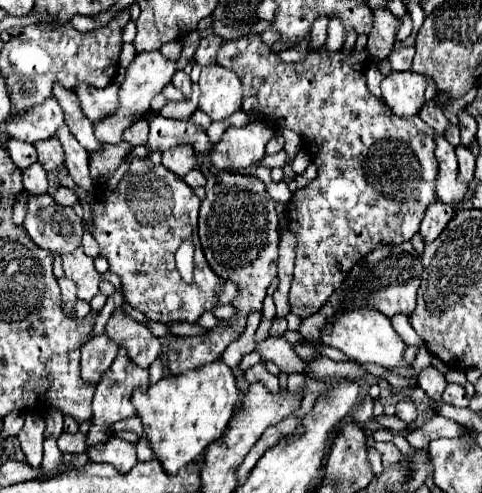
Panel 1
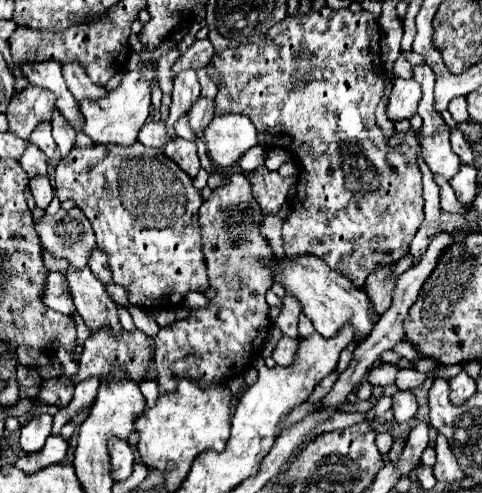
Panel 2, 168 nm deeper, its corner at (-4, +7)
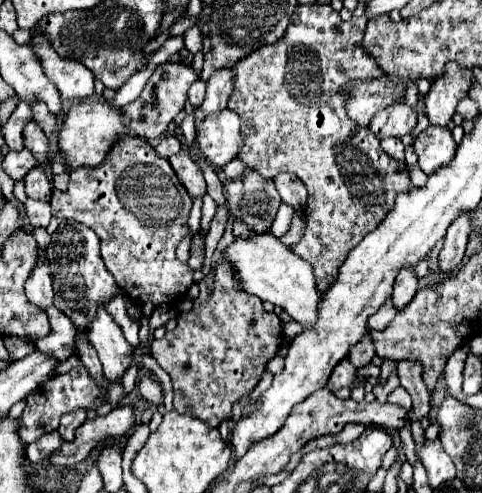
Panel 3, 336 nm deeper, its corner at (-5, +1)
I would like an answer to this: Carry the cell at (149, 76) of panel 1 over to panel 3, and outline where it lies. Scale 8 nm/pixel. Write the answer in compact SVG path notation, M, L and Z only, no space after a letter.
M78 100L70 106L70 110L64 114L60 132L58 132L58 148L62 152L66 172L74 172L78 168L88 166L100 166L106 158L110 146L118 140L120 132L128 132L128 128L120 120L120 110L110 108L104 100Z

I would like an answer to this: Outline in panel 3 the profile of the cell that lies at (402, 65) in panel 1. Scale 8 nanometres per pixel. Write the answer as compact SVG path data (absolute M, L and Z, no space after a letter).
M428 126L414 142L418 154L418 166L424 174L432 174L436 166L442 166L454 158L456 142L446 126Z

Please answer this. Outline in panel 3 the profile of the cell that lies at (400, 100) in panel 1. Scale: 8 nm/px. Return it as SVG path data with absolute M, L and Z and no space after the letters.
M392 104L386 110L380 110L368 128L376 134L376 138L402 138L410 134L416 126L416 114L408 104Z

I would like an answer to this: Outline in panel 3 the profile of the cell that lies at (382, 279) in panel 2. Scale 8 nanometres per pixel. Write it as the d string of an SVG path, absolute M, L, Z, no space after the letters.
M386 300L386 304L382 304L380 310L368 318L368 326L372 330L386 330L386 326L394 320L394 314L396 310L392 306L392 300Z

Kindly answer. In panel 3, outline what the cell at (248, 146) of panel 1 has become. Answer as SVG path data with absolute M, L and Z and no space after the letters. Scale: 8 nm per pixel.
M222 110L214 118L204 118L196 126L196 144L200 156L208 160L214 168L222 168L232 158L236 158L242 136L240 136L240 118L232 110Z

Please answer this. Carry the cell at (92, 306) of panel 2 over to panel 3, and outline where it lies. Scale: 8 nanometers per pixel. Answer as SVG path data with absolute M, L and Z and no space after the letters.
M98 308L98 316L92 320L88 330L88 338L98 352L106 380L120 382L132 364L132 346L104 308Z

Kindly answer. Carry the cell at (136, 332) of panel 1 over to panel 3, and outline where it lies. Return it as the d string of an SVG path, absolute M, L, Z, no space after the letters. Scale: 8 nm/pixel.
M80 366L78 370L70 370L66 374L60 374L52 380L48 380L46 384L38 386L36 390L32 390L26 396L26 408L24 408L24 414L20 416L20 422L22 422L20 436L26 442L34 442L42 434L54 432L64 414L70 414L70 412L76 412L76 410L96 410L104 400L110 400L112 404L116 404L120 398L122 398L122 384L110 384L108 394L104 394L96 386L96 382L88 376L86 368Z

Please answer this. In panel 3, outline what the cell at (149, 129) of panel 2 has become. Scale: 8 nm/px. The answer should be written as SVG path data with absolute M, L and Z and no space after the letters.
M162 136L160 138L160 144L156 146L156 152L162 156L162 158L170 158L170 156L174 156L174 154L178 154L182 150L182 142L180 142L180 138L176 138L176 136Z

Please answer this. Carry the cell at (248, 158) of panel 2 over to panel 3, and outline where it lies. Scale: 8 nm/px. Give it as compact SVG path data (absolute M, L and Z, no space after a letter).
M230 160L224 168L222 168L222 174L226 176L226 178L238 178L242 172L246 170L246 166L240 162L240 160Z

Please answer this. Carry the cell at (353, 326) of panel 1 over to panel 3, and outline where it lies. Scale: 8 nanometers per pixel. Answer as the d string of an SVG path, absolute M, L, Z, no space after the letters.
M256 234L252 238L234 236L234 242L224 250L224 258L232 264L234 280L240 290L260 298L262 302L268 300L274 306L284 308L302 326L316 322L318 318L316 306L322 294L316 290L312 268L306 260L298 258L290 248L286 248L276 236L272 234Z

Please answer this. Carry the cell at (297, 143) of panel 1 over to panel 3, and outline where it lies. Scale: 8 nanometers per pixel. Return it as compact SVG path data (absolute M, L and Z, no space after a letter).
M278 174L272 180L274 180L276 188L280 190L284 204L292 206L296 212L302 212L306 208L308 190L306 190L306 186L302 186L302 182L294 174Z

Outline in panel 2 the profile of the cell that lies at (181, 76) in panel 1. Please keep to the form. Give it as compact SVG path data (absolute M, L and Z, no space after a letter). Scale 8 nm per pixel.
M185 70L181 74L177 74L175 78L175 88L173 88L173 104L169 108L169 118L165 120L165 128L167 128L167 138L175 138L175 122L187 114L187 110L197 102L199 98L199 82L195 76L195 70Z

